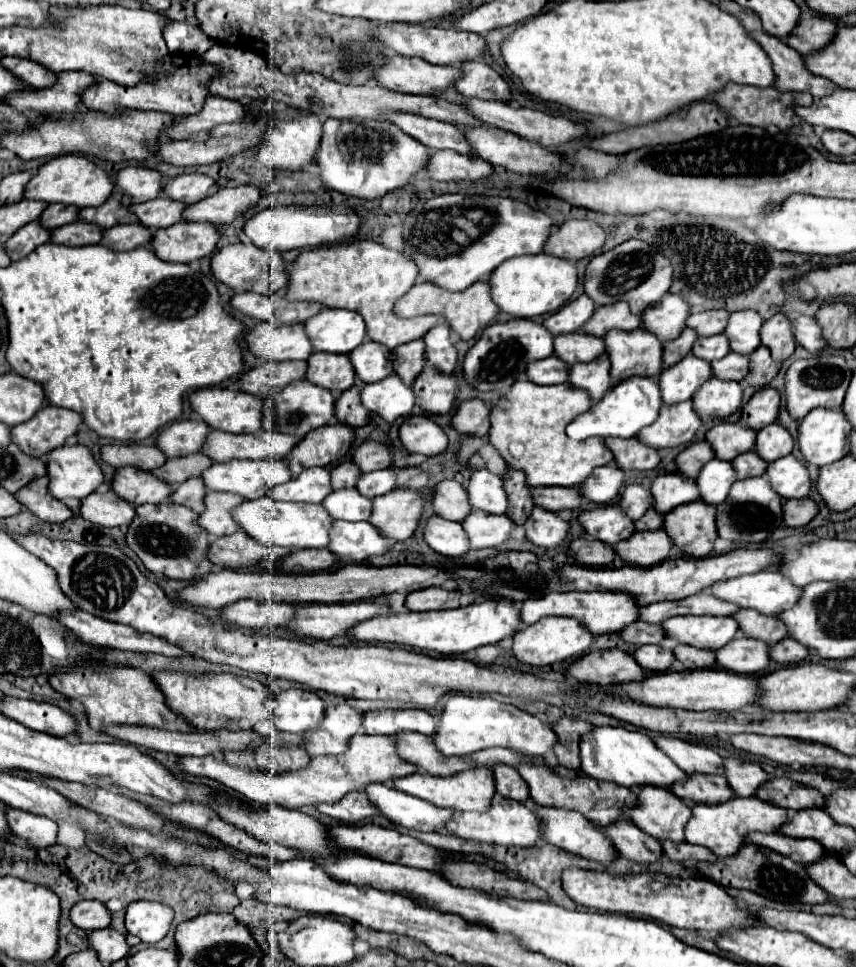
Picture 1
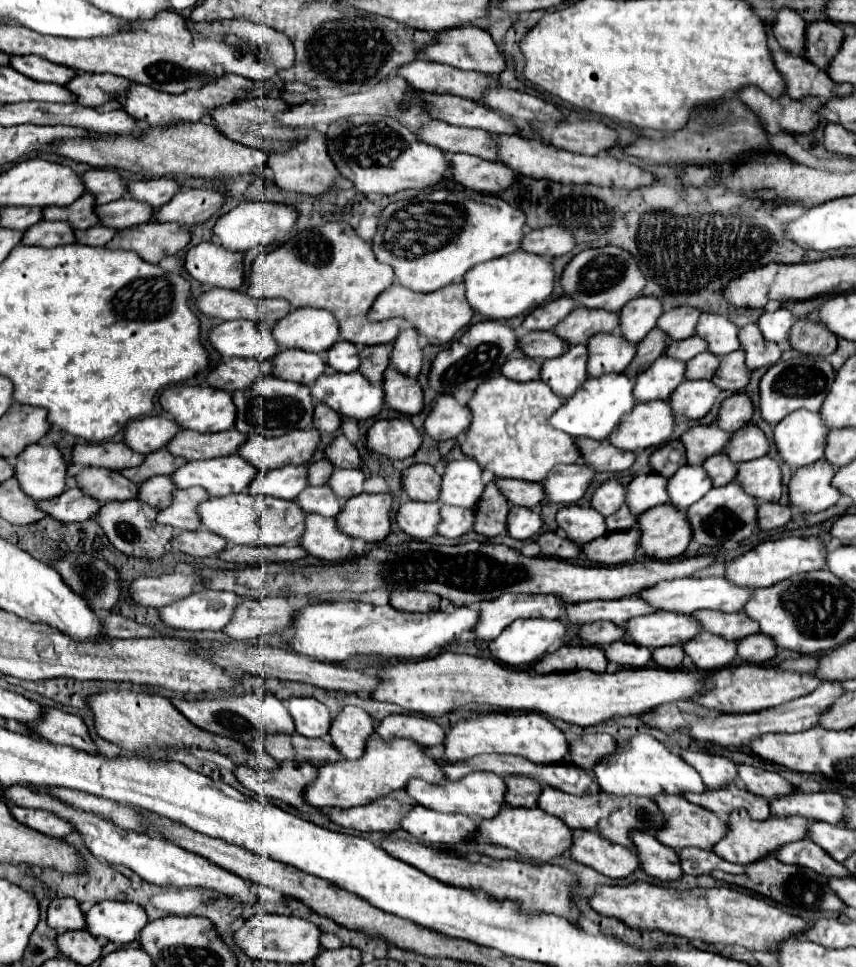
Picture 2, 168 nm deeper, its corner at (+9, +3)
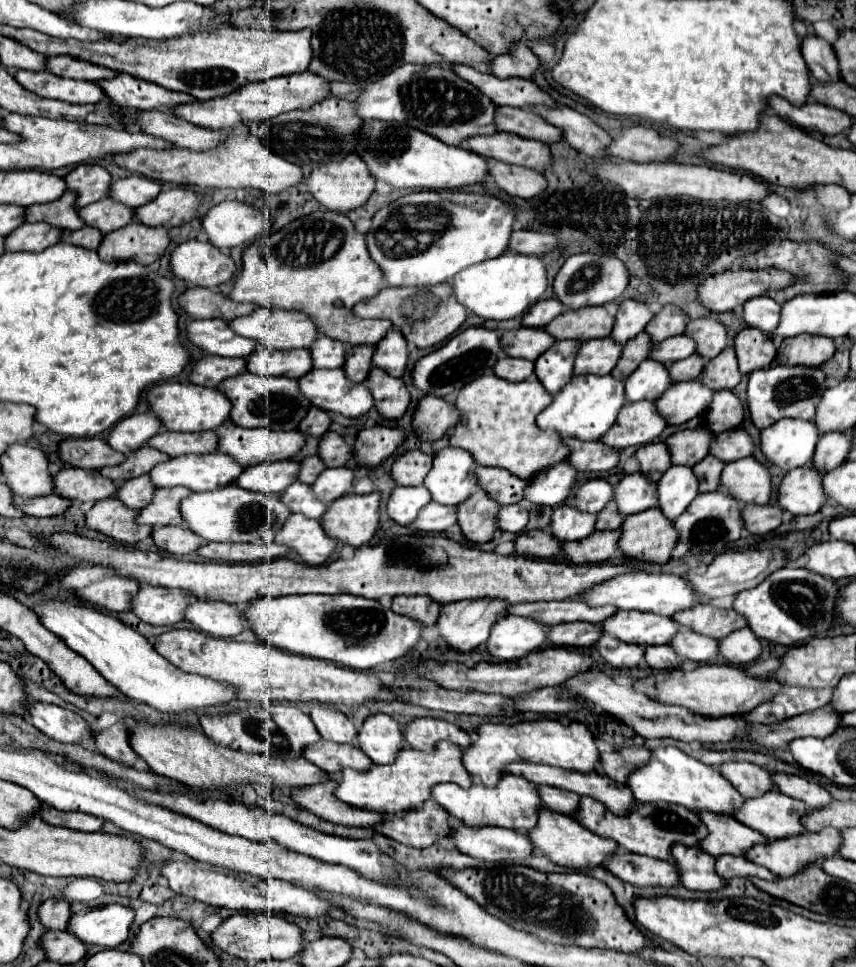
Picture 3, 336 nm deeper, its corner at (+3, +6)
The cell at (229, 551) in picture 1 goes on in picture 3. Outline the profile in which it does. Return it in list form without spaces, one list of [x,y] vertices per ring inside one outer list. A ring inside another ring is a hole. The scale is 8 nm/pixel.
[[[163,526],[153,530],[153,540],[155,544],[175,556],[183,554],[193,554],[197,552],[205,540],[201,536],[195,536],[195,532],[187,530],[187,526]]]

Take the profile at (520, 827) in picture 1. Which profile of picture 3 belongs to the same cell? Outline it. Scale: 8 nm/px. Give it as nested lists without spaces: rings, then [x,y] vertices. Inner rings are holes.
[[[541,808],[537,812],[537,816],[539,816],[537,824],[533,828],[525,830],[525,836],[531,840],[535,850],[539,850],[551,862],[565,866],[569,870],[575,870],[581,866],[601,866],[603,860],[609,858],[619,848],[613,840],[605,840],[605,838],[593,834],[591,830],[581,826],[575,818],[571,818],[567,814],[559,814],[559,812],[551,812],[551,810]]]

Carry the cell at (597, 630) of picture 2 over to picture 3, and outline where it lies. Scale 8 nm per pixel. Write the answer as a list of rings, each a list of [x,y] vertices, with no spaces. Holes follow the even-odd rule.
[[[569,622],[569,624],[557,624],[549,632],[549,640],[555,646],[567,646],[567,648],[591,648],[599,636],[601,626],[591,622]]]

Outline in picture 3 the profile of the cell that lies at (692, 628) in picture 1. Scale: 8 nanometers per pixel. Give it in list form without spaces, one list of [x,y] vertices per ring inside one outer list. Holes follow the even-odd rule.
[[[617,612],[617,616],[611,616],[601,624],[603,634],[617,636],[619,640],[627,644],[639,644],[639,646],[657,646],[657,644],[669,644],[675,632],[679,632],[679,622],[667,616],[651,614],[651,612]]]

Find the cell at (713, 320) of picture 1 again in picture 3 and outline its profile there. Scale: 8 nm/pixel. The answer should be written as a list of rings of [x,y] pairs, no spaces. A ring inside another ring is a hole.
[[[667,304],[659,314],[655,314],[655,318],[649,322],[645,330],[647,334],[651,334],[653,342],[663,342],[665,338],[683,334],[689,320],[691,318],[681,308],[675,308],[675,304]]]

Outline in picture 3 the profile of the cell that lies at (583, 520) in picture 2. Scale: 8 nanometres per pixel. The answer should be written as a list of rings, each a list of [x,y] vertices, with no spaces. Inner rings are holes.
[[[559,506],[551,516],[551,530],[559,542],[581,540],[595,532],[595,514],[581,512],[575,506]]]

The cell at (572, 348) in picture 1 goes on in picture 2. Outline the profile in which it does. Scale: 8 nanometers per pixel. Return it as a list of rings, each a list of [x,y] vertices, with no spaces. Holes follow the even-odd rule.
[[[527,331],[517,339],[517,347],[523,355],[543,361],[563,355],[569,345],[563,339],[559,339],[553,331]]]

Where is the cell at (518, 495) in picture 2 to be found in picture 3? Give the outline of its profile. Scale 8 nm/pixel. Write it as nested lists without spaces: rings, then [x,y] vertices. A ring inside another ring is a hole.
[[[479,466],[475,470],[479,486],[483,490],[487,490],[487,494],[497,500],[501,506],[507,504],[517,504],[523,500],[523,490],[529,482],[519,480],[517,476],[513,476],[511,472],[503,470],[503,468],[485,468]]]

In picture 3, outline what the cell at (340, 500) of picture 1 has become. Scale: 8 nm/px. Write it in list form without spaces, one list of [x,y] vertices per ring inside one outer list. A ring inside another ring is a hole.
[[[303,482],[291,484],[291,488],[281,494],[281,500],[291,508],[291,512],[301,512],[309,518],[321,518],[329,508],[321,500],[315,500],[315,492],[311,492],[311,486]]]

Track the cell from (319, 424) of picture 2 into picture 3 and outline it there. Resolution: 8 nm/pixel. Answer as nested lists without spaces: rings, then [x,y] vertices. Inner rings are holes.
[[[313,406],[299,424],[299,430],[309,436],[323,436],[329,430],[329,426],[331,426],[331,416],[323,412],[323,408]]]

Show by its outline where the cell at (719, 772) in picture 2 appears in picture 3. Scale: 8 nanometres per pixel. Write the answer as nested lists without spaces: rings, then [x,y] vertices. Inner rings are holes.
[[[725,762],[719,766],[719,772],[743,798],[761,796],[763,792],[773,788],[771,774],[751,762]]]

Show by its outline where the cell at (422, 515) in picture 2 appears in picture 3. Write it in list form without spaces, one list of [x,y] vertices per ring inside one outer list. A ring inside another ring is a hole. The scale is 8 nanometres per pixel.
[[[397,486],[387,502],[387,514],[401,526],[409,526],[415,516],[419,516],[421,508],[431,502],[431,494],[427,488],[419,486]]]

